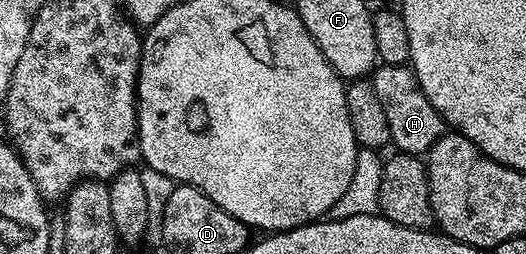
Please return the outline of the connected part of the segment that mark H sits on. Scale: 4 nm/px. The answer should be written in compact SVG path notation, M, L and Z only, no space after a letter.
M378 64L371 74L375 87L375 95L379 95L379 103L383 103L383 112L387 114L389 139L400 152L414 155L428 154L434 145L446 132L447 126L439 111L427 99L417 82L412 68L408 64L386 65Z

